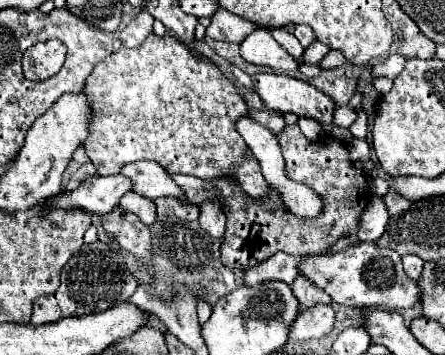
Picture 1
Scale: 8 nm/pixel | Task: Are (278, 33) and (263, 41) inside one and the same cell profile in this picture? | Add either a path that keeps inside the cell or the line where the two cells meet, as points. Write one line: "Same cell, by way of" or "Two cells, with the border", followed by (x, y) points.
Two cells, with the border (271, 31), (273, 38), (293, 58), (300, 61)

